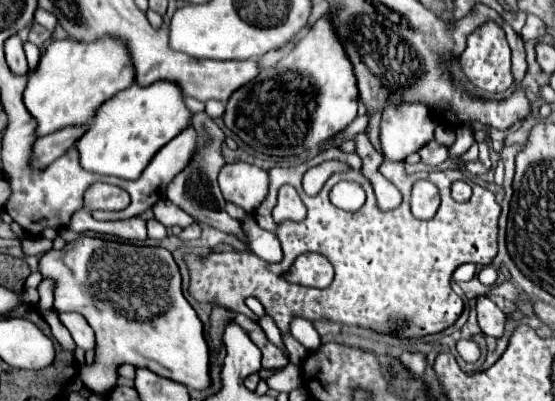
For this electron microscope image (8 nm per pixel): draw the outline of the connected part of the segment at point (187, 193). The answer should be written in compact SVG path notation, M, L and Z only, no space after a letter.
M196 113L192 115L192 127L196 129L198 133L198 139L200 141L200 149L196 149L196 153L192 155L188 167L184 167L184 171L180 171L180 175L176 175L176 179L172 179L172 183L166 187L166 197L178 205L180 209L184 209L186 213L190 213L196 221L200 223L208 223L210 227L222 231L222 233L228 233L228 235L234 235L238 241L242 243L248 243L244 231L242 231L242 225L240 221L228 217L228 213L224 211L224 197L222 197L222 191L218 187L218 173L220 169L226 165L224 161L224 155L222 155L222 143L226 139L224 131L214 123L214 119L210 119L208 115L202 115L202 113Z

